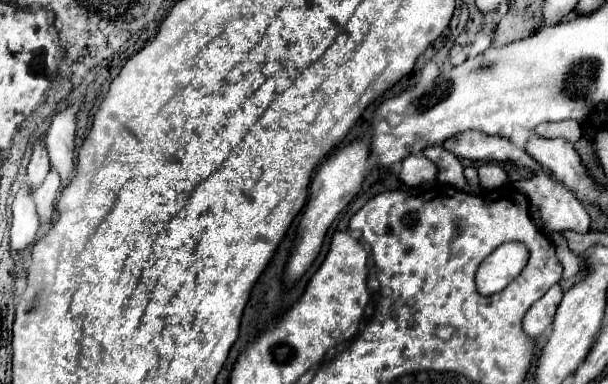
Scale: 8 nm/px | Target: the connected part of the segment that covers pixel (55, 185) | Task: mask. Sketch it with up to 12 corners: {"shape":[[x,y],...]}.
{"shape":[[56,171],[34,193],[40,223],[56,215],[60,177]]}

